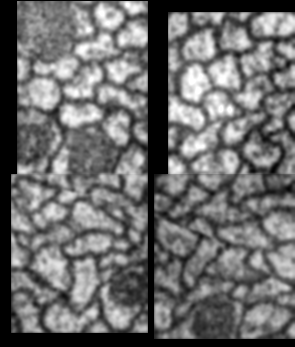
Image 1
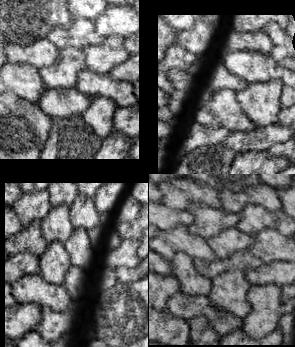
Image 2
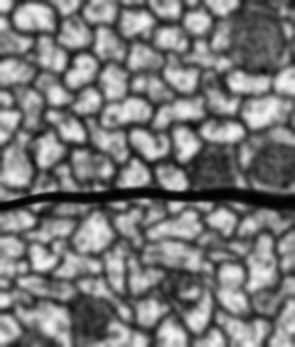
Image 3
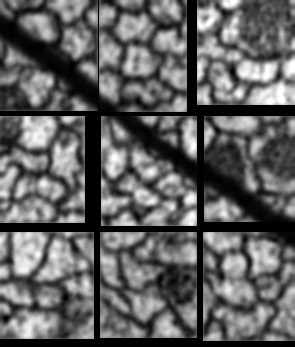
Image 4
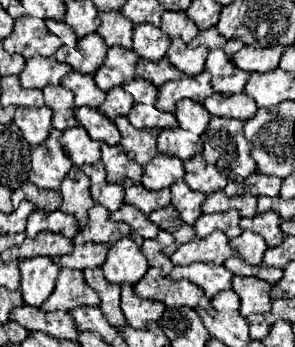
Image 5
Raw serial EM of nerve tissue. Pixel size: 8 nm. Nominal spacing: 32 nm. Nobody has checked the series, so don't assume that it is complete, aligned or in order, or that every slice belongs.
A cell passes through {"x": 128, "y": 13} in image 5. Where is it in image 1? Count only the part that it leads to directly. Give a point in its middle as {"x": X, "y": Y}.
{"x": 175, "y": 25}

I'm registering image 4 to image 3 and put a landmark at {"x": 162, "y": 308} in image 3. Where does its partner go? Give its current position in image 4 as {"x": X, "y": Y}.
{"x": 157, "y": 301}

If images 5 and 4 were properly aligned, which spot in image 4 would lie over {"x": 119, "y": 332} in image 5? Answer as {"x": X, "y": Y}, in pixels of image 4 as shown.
{"x": 122, "y": 296}

